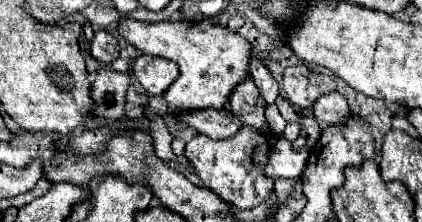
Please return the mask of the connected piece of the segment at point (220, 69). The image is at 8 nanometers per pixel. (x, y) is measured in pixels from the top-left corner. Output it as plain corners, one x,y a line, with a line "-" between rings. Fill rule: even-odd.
122,17
118,31
122,39
132,45
136,51
146,55
158,55
174,61
180,67
180,77
164,93
170,113
176,109
204,109
214,107
222,109
228,101
232,89
244,81
248,73
248,61
252,57
250,43
238,33
218,25
214,19
202,21
158,21
146,25
144,21
134,21

